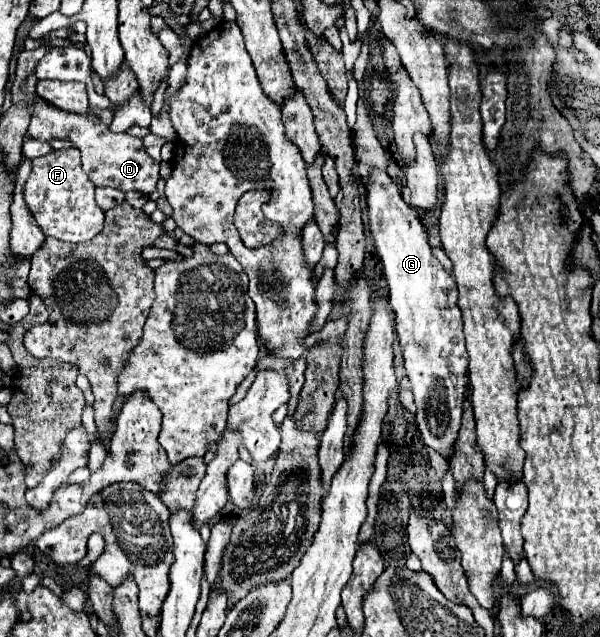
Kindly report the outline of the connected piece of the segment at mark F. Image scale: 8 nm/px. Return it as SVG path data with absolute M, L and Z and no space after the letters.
M62 148L32 160L32 176L24 186L24 200L40 230L46 236L54 236L64 242L82 244L94 238L104 226L104 212L94 200L94 184L80 166L78 150Z

